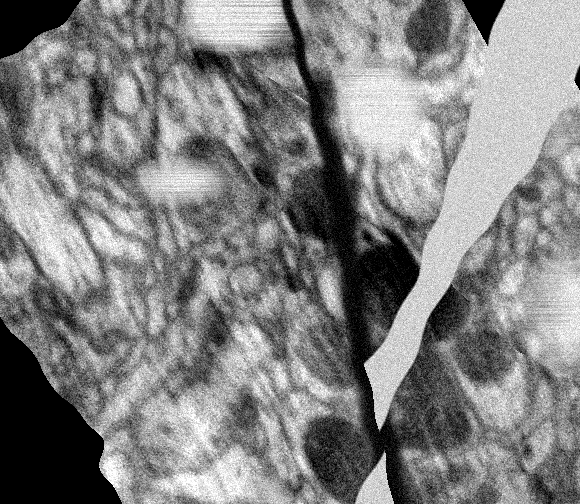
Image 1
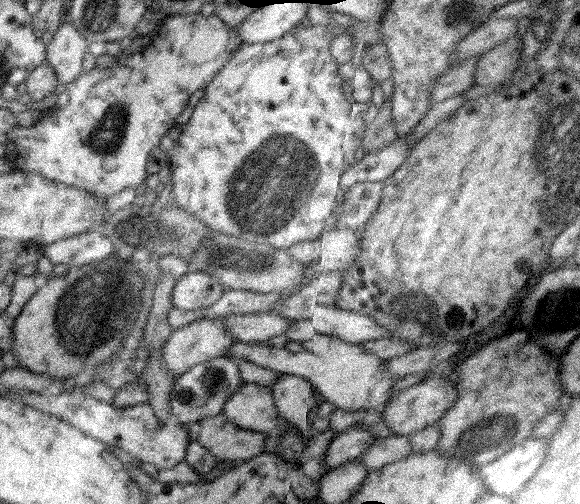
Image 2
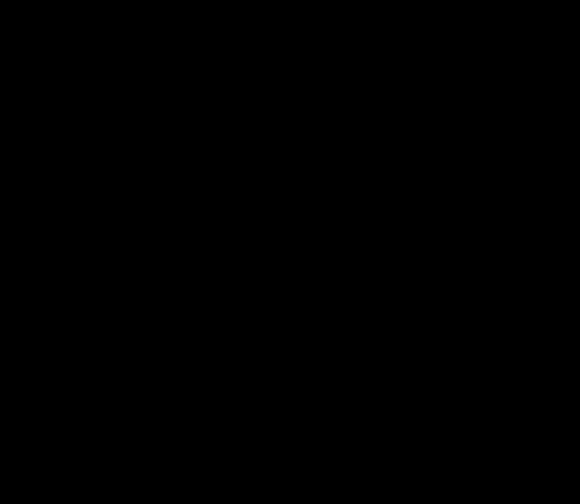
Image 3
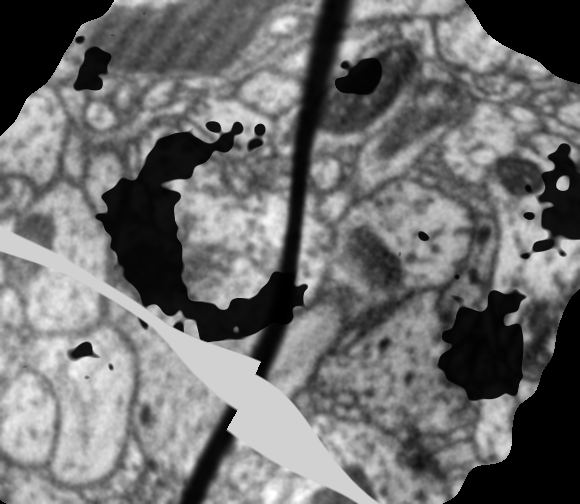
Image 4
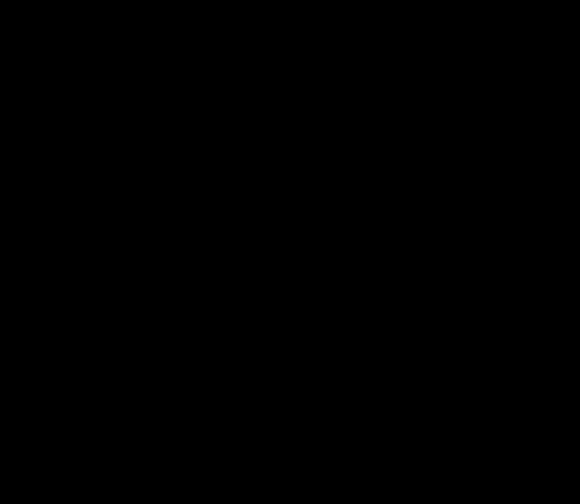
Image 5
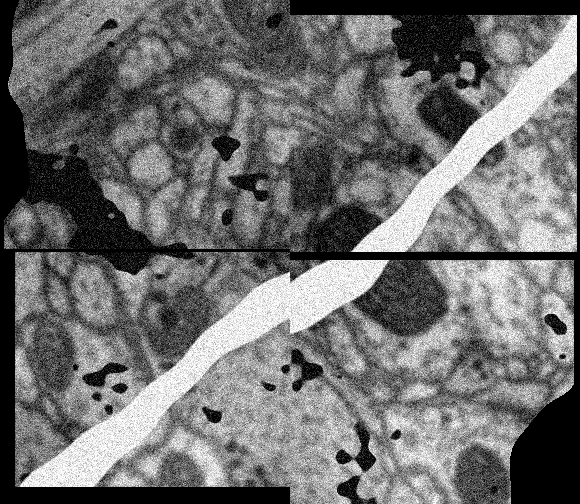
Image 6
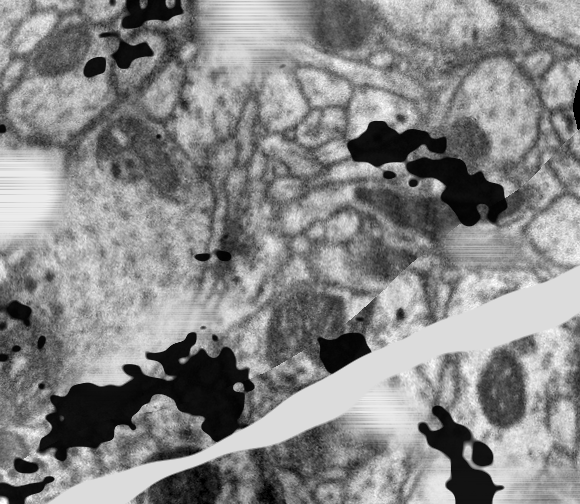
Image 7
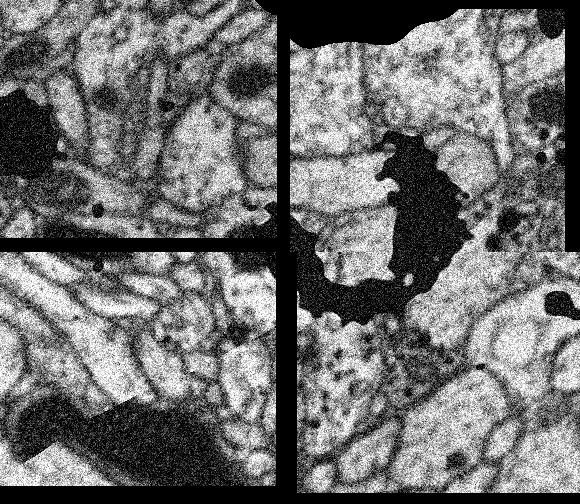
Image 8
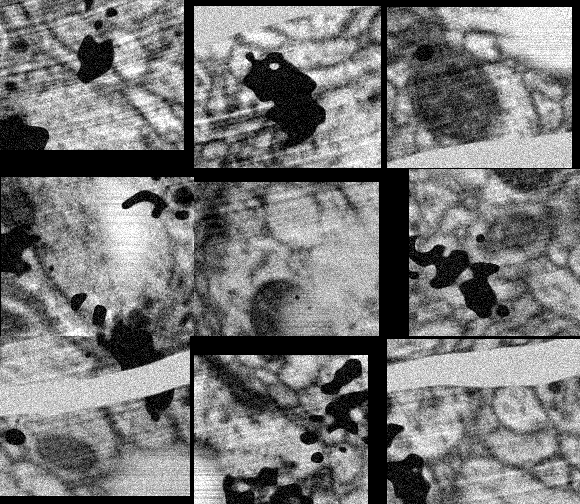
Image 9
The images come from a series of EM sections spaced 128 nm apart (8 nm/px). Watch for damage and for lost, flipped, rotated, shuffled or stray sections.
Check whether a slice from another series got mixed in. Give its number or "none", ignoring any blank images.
1

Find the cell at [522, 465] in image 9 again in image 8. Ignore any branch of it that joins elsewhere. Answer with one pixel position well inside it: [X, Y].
[165, 370]

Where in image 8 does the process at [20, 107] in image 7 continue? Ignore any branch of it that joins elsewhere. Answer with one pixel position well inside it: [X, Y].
[445, 436]

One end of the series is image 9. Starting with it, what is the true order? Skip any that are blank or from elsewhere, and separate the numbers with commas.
9, 2, 6, 7, 4, 8

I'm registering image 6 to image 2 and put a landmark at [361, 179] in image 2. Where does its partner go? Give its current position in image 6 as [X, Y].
[338, 352]

